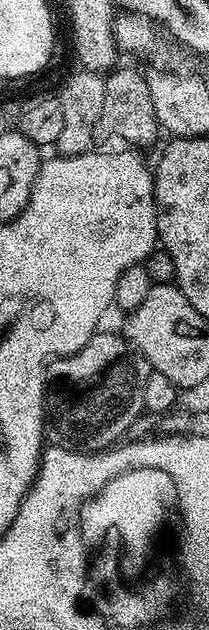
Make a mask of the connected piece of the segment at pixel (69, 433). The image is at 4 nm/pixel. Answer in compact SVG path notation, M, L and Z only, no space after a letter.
M97 332L78 352L69 358L49 361L46 374L49 379L60 378L56 387L51 387L46 398L46 438L51 445L63 450L81 452L99 452L107 450L125 437L124 433L136 422L139 414L145 413L142 392L146 389L146 380L152 375L152 367L127 338L116 334Z

